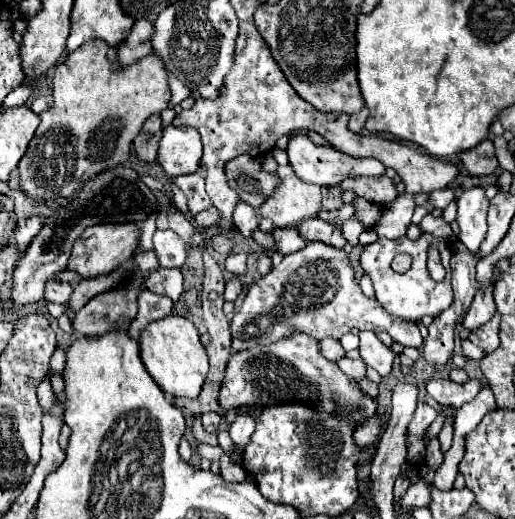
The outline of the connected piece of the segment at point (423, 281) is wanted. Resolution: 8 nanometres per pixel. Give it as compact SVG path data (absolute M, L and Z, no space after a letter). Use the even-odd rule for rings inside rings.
M423 233L417 241L409 241L407 237L399 237L399 239L385 239L385 237L379 237L375 243L367 245L361 253L361 267L363 271L371 277L371 283L375 287L375 295L381 303L381 307L395 315L395 317L403 317L403 319L409 319L409 321L421 321L421 317L425 315L431 315L431 317L437 317L441 315L447 307L451 307L453 303L453 291L451 291L451 269L449 269L449 259L451 259L451 249L449 249L449 243L447 241L441 241L441 239L435 239L427 233ZM429 245L437 245L439 247L439 253L443 253L443 267L447 269L447 277L445 281L437 283L429 277L427 273L427 247ZM399 253L407 253L411 255L413 259L413 265L409 271L405 273L395 273L391 269L391 261L395 259L395 255Z

